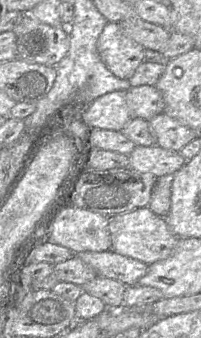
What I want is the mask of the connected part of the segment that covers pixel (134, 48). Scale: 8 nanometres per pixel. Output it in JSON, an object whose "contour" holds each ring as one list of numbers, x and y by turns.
{"contour":[[108,22,97,40,101,61,116,77,129,79,144,61,145,48,128,37,120,23]]}

